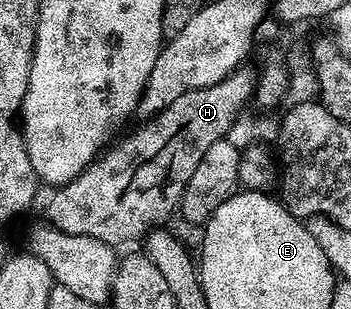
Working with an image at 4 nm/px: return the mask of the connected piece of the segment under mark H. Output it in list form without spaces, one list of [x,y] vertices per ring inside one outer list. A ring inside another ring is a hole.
[[[241,66],[214,86],[190,90],[182,94],[182,98],[174,98],[174,102],[170,102],[170,106],[166,106],[159,114],[145,119],[144,125],[137,132],[130,133],[116,145],[113,143],[103,155],[84,169],[82,175],[68,184],[59,185],[53,191],[56,193],[48,200],[47,223],[66,234],[98,238],[98,242],[113,246],[121,246],[127,240],[139,241],[149,230],[163,225],[164,219],[179,209],[186,182],[190,182],[190,177],[198,167],[198,162],[202,162],[206,150],[210,150],[214,142],[225,139],[232,129],[232,123],[240,119],[245,111],[244,103],[253,97],[257,79],[255,71],[251,72],[248,66]]]

